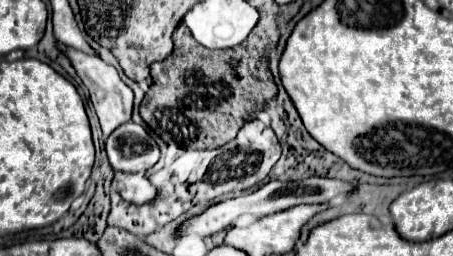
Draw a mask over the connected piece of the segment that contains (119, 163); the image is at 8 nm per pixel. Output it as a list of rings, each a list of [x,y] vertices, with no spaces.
[[[135,122],[117,128],[117,132],[105,140],[105,150],[113,170],[127,174],[145,174],[161,156],[153,134]]]

